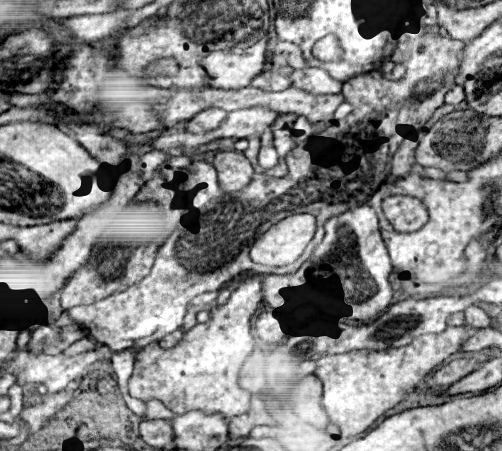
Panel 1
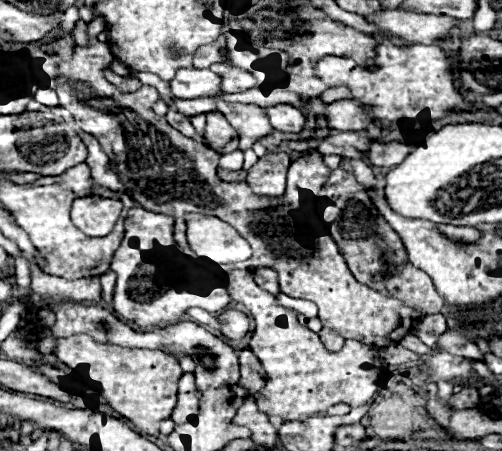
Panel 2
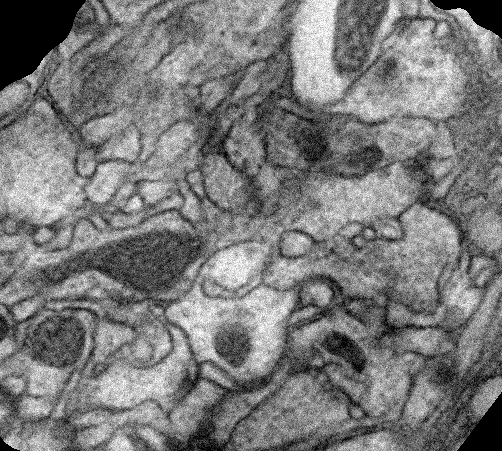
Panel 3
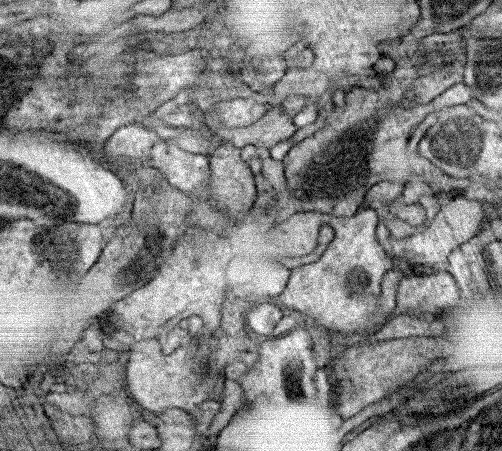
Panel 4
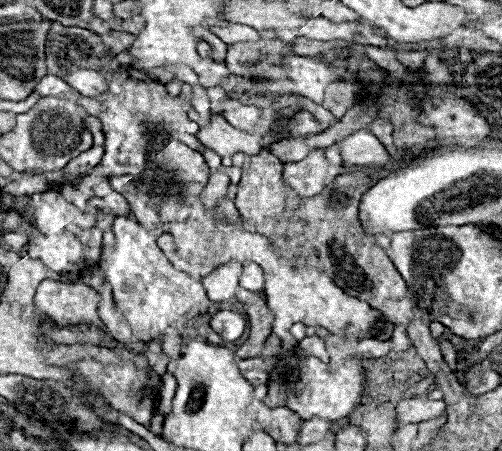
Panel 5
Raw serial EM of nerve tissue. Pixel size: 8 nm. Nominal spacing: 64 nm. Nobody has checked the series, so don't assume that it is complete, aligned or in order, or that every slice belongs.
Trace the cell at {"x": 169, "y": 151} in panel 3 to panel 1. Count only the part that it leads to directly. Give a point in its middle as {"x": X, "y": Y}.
{"x": 207, "y": 121}

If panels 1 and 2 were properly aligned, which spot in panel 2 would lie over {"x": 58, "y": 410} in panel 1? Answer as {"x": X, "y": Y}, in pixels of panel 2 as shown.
{"x": 443, "y": 410}

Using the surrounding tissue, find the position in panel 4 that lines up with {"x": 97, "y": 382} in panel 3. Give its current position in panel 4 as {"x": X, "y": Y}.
{"x": 468, "y": 198}

